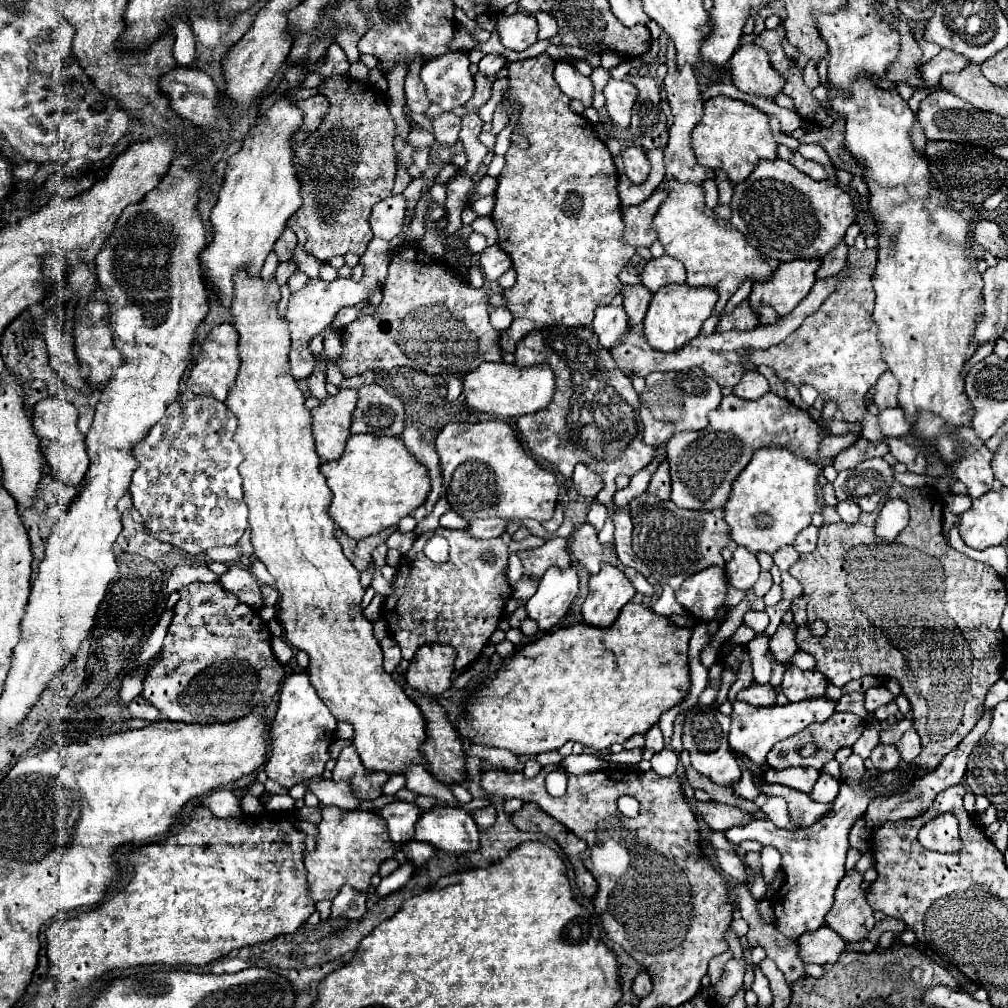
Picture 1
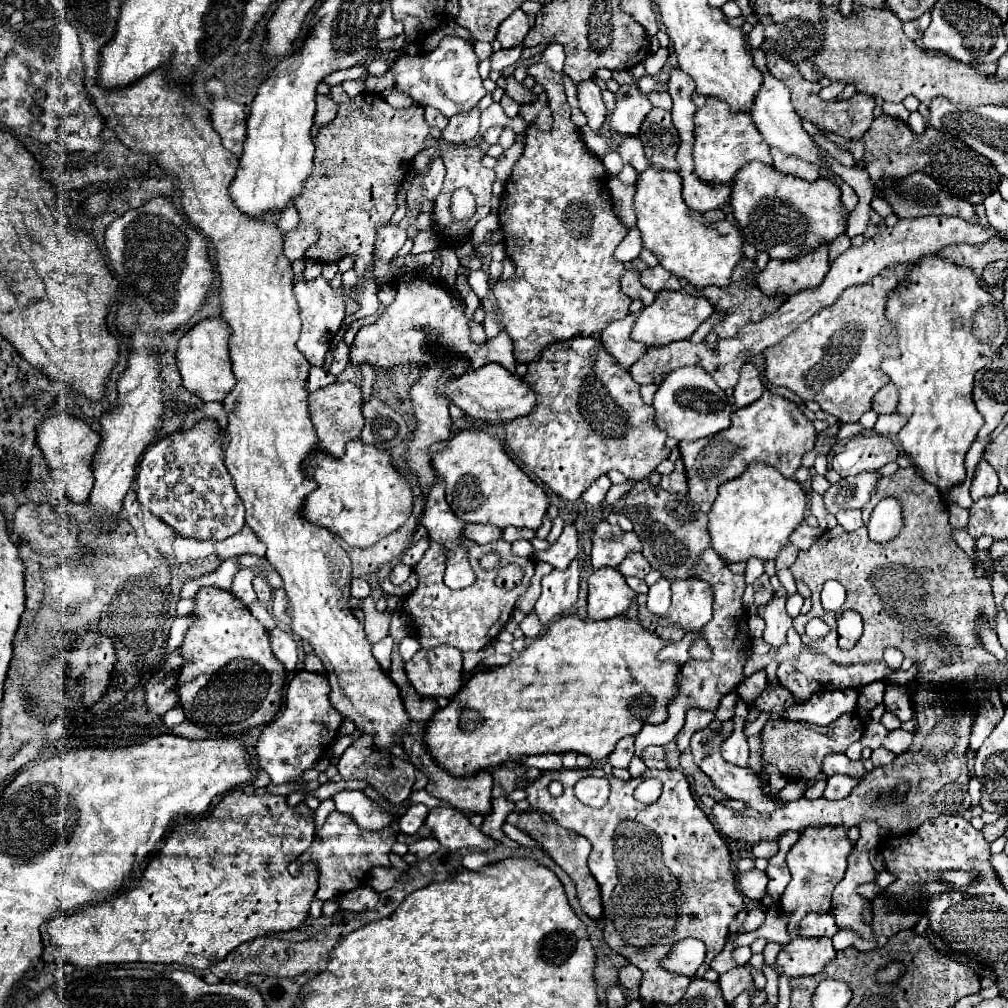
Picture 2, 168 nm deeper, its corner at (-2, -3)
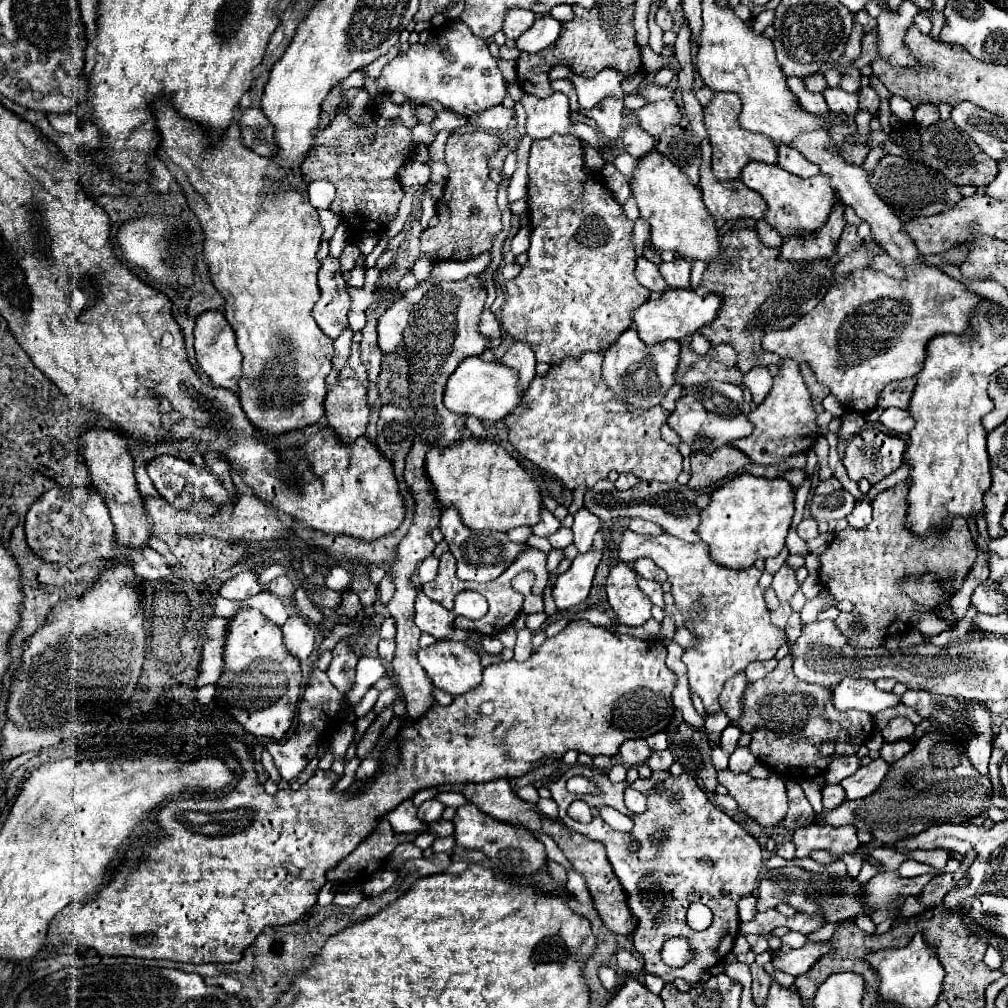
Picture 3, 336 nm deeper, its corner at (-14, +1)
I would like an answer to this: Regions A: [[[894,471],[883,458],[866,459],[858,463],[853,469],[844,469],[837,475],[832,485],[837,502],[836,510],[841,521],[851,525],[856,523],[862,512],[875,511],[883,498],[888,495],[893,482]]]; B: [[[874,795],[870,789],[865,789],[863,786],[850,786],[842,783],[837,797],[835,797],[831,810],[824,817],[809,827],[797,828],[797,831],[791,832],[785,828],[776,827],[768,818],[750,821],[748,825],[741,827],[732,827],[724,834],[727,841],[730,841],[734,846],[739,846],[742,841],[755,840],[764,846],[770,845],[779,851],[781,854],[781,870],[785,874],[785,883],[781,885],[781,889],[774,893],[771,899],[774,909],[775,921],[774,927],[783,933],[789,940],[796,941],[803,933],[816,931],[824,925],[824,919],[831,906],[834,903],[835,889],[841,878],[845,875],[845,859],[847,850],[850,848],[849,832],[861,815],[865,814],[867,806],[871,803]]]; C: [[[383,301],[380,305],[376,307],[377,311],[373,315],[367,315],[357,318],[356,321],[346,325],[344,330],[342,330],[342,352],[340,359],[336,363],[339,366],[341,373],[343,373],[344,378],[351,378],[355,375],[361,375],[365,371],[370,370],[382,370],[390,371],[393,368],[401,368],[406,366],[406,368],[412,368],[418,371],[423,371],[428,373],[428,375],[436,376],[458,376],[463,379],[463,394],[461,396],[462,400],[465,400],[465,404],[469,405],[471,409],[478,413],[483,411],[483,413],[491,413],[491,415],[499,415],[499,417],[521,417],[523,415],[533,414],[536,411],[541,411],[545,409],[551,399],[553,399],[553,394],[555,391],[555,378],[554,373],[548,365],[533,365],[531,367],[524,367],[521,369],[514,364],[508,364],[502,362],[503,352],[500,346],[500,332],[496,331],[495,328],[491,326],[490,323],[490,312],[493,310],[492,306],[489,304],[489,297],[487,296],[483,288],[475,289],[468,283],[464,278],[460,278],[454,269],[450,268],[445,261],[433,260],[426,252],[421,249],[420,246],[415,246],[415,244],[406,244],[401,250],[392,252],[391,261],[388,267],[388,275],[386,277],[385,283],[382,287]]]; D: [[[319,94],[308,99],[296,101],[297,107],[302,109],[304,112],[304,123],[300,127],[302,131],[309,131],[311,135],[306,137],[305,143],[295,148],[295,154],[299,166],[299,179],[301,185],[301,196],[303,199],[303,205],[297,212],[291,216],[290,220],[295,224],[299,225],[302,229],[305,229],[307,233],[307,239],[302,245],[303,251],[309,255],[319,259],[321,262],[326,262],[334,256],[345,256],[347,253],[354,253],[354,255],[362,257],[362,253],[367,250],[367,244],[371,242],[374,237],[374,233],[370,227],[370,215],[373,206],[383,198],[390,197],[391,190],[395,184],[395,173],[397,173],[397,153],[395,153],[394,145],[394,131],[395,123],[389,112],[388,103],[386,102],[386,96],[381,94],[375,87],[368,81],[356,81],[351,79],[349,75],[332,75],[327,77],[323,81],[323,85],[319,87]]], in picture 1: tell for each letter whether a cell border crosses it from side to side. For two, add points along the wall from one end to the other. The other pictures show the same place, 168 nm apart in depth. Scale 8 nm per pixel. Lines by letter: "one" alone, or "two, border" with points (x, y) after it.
A: two, border (838, 502), (840, 500), (850, 500), (857, 505), (861, 512)
B: one
C: two, border (501, 362), (484, 361), (461, 376)
D: two, border (319, 94), (322, 94), (327, 99), (329, 106), (320, 124), (311, 132)

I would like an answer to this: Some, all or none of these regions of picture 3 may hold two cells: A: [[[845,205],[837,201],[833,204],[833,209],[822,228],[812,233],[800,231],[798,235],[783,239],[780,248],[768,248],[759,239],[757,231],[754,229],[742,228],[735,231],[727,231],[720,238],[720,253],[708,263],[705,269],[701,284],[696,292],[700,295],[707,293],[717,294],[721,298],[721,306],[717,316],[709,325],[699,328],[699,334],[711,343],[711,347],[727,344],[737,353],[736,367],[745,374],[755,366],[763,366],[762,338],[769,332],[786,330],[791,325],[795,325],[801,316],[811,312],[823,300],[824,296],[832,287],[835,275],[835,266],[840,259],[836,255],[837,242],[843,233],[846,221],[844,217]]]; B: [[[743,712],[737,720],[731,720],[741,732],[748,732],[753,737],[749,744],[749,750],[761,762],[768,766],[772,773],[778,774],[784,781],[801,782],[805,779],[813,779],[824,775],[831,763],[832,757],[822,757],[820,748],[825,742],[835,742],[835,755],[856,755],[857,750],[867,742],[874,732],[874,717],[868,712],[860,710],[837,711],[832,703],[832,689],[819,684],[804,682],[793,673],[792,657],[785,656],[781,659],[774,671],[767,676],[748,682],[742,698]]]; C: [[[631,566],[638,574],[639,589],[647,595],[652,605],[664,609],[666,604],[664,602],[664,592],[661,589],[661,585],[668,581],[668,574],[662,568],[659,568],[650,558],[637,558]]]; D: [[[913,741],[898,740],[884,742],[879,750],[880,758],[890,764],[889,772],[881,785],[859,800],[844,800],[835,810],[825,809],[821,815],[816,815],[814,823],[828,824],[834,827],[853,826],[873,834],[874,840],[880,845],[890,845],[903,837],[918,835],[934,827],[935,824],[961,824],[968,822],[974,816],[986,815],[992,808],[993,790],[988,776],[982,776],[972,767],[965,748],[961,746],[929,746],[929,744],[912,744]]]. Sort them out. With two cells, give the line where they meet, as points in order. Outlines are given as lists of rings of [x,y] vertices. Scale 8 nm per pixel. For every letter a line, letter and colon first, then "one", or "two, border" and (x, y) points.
A: two, border (780, 248), (779, 255), (783, 259), (790, 260), (815, 259), (835, 255)
B: one
C: two, border (638, 577), (652, 579), (662, 584)
D: two, border (912, 744), (908, 752), (890, 764)

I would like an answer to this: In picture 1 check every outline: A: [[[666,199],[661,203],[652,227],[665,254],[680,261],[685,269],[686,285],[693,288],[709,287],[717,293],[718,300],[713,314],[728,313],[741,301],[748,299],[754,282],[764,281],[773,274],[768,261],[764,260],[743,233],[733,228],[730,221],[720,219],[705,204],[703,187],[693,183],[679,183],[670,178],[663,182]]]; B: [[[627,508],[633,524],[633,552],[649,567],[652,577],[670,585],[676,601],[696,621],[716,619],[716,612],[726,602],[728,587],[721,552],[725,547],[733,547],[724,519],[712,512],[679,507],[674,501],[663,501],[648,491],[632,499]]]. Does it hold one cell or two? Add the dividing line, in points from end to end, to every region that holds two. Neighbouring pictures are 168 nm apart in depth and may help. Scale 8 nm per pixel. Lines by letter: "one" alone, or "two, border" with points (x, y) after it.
A: two, border (753, 282), (746, 279), (727, 300), (722, 308), (722, 312)
B: two, border (723, 569), (714, 565), (704, 568), (691, 574), (674, 590)

